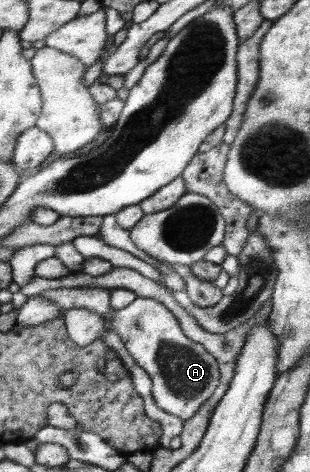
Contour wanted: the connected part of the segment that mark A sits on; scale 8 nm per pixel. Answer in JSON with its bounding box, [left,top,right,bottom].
[42,287,220,419]

